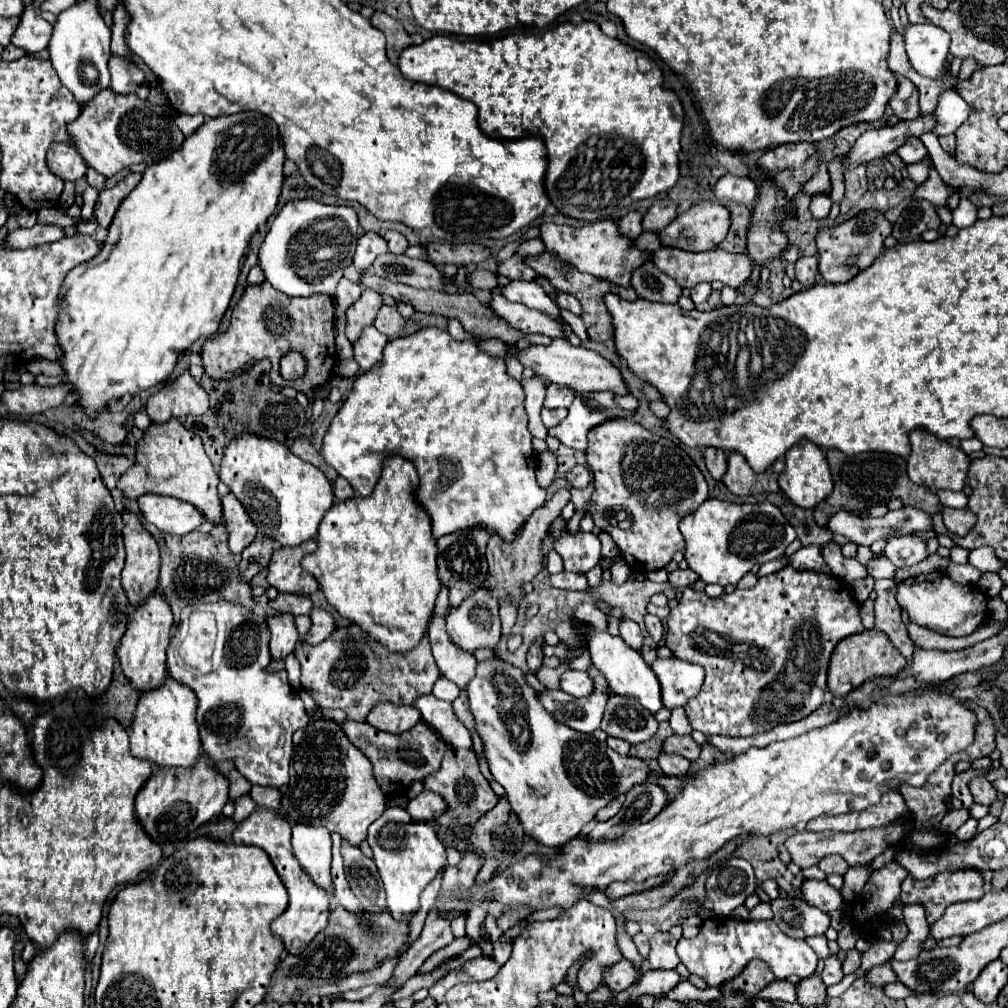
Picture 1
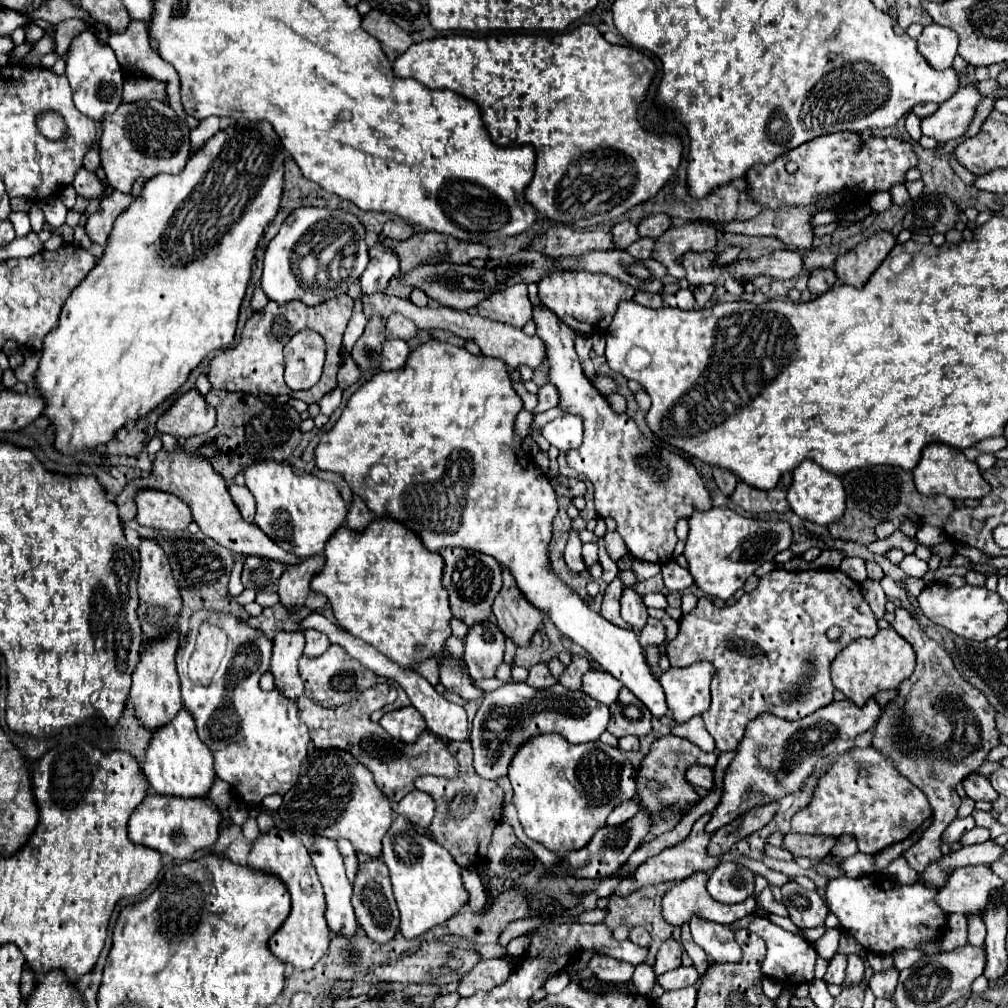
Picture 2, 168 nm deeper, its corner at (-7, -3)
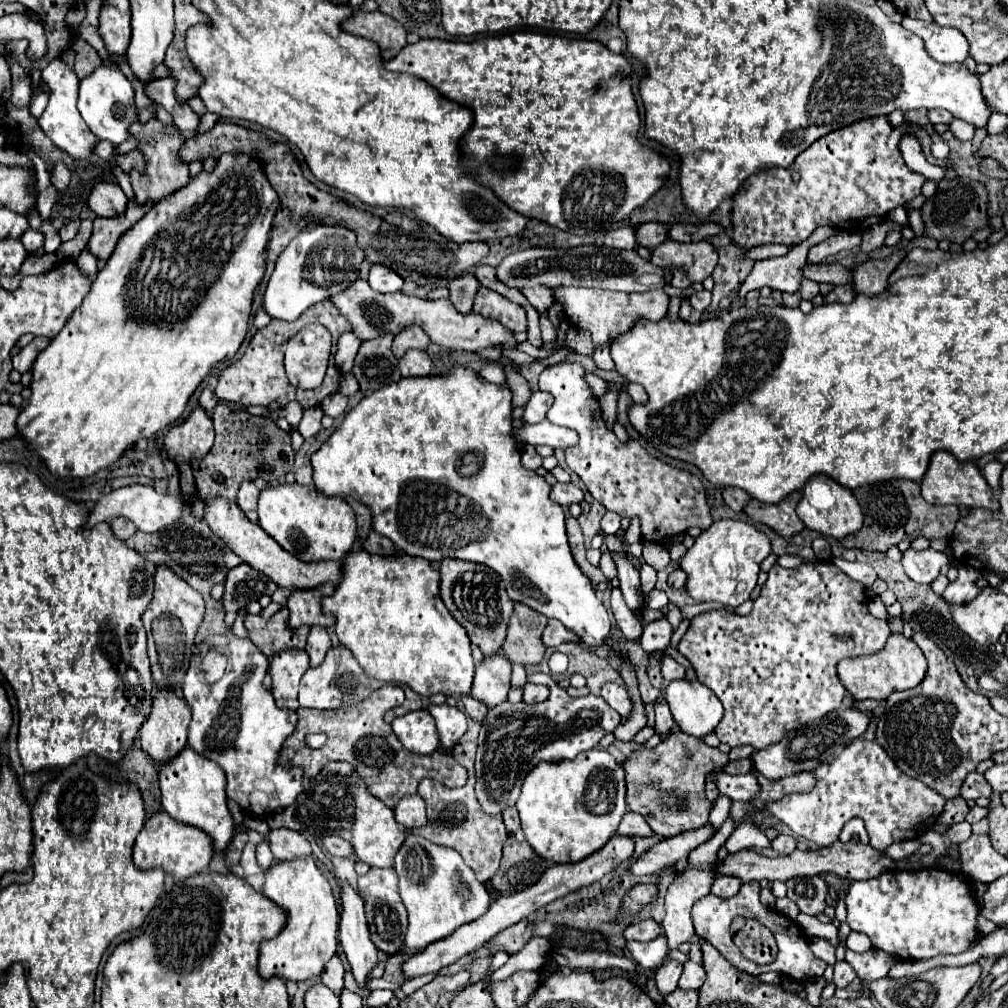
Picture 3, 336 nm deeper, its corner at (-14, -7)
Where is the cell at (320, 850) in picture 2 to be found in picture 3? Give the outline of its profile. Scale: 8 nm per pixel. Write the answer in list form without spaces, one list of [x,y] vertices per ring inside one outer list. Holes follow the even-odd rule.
[[[341,879],[339,901],[339,941],[359,987],[367,987],[365,977],[379,963],[379,957],[377,947],[369,939],[369,927],[363,913],[363,899],[345,879]]]

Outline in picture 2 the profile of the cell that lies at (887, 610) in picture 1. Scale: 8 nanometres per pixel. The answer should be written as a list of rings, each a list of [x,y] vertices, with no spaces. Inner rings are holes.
[[[896,607],[894,615],[892,627],[914,647],[918,661],[916,671],[898,687],[894,703],[890,701],[882,707],[880,721],[876,721],[872,729],[872,745],[882,751],[910,783],[922,789],[932,803],[932,825],[922,833],[922,839],[904,853],[910,867],[922,873],[932,861],[940,861],[942,857],[942,831],[956,817],[960,805],[956,785],[982,765],[990,749],[1000,745],[1000,731],[994,723],[996,709],[988,705],[984,693],[960,677],[950,655],[922,631],[904,607]]]

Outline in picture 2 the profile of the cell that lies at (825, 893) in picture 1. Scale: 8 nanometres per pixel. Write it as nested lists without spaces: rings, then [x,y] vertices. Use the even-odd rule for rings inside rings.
[[[864,875],[858,879],[830,879],[826,889],[828,909],[838,917],[840,925],[864,947],[874,953],[894,953],[900,949],[920,947],[938,939],[946,927],[946,913],[936,903],[940,889],[928,889],[920,881],[898,885],[886,875]]]

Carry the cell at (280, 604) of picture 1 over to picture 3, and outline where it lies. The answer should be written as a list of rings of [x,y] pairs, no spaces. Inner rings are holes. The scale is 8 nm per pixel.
[[[283,607],[279,613],[275,613],[269,619],[259,615],[247,615],[245,627],[249,631],[251,641],[255,641],[255,645],[259,645],[259,649],[263,649],[263,653],[267,655],[273,655],[283,649],[293,649],[293,647],[303,649],[307,641],[307,633],[309,633],[307,625],[297,629],[289,627],[287,607]]]

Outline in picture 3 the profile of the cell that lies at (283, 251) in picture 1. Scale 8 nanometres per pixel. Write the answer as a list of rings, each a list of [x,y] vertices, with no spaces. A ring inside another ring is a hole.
[[[319,223],[313,229],[305,229],[279,255],[265,289],[263,307],[273,319],[295,321],[311,305],[349,289],[359,279],[363,261],[365,251],[357,245],[357,235],[349,227]]]

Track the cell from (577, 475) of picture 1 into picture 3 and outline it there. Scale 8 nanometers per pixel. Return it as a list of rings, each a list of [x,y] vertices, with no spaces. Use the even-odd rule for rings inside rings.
[[[557,483],[551,489],[551,499],[559,505],[571,505],[583,501],[583,491],[573,483]]]

